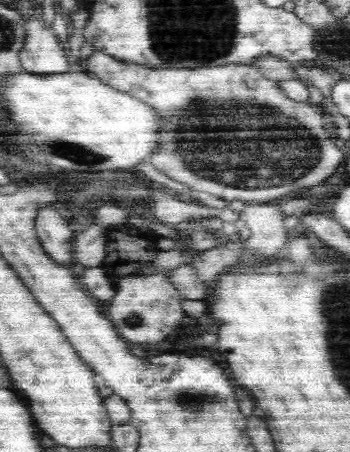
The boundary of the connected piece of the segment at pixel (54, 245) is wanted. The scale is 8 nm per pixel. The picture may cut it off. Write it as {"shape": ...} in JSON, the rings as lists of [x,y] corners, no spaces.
{"shape":[[[53,204],[37,205],[34,228],[48,254],[59,263],[71,265],[74,227],[67,224]]]}

